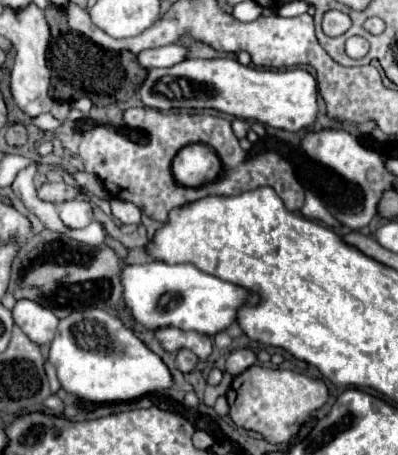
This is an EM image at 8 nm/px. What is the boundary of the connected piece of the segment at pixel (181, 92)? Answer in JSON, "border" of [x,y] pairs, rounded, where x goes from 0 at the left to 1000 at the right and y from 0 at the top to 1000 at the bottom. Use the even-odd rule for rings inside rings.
{"border":[[[470,127],[460,136],[445,136],[425,149],[384,149],[369,158],[369,171],[354,180],[344,198],[354,224],[369,237],[389,237],[405,246],[435,242],[435,237],[535,237],[611,264],[646,264],[656,273],[751,290],[791,268],[796,259],[796,180],[771,154],[721,154],[721,158],[686,158],[686,154],[651,154],[631,145],[611,145],[585,127]]]}

